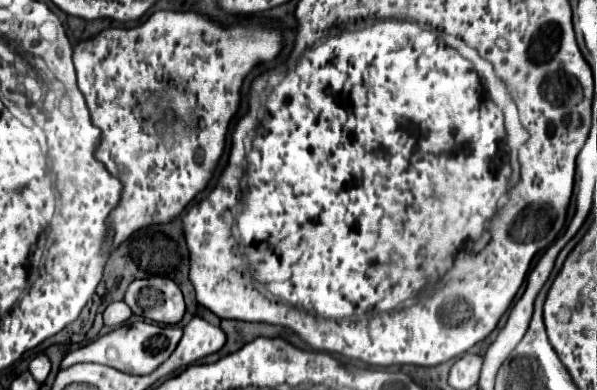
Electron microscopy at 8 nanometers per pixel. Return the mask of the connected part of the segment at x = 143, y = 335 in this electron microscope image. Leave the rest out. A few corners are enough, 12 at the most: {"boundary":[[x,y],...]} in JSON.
{"boundary":[[120,326],[70,352],[62,368],[96,362],[154,372],[178,346],[180,326]]}

